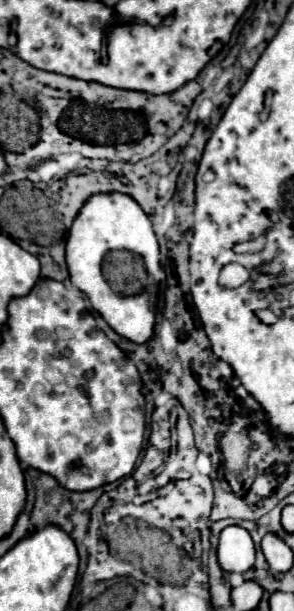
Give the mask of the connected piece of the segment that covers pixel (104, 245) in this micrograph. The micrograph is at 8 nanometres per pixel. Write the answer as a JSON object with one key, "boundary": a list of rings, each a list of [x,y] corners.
{"boundary":[[[113,192],[109,196],[93,196],[93,200],[87,200],[81,212],[77,214],[69,238],[65,244],[65,257],[69,266],[69,276],[71,282],[87,294],[91,306],[95,312],[101,314],[101,318],[123,338],[135,342],[135,344],[145,344],[153,336],[153,326],[155,326],[155,310],[151,306],[151,288],[144,291],[141,296],[130,296],[125,300],[125,296],[113,296],[109,292],[109,284],[105,284],[101,276],[101,260],[107,252],[111,250],[129,250],[133,254],[139,254],[145,260],[145,268],[151,278],[151,286],[159,284],[165,278],[165,272],[159,262],[159,244],[151,226],[151,220],[145,216],[141,206],[125,194]]]}

